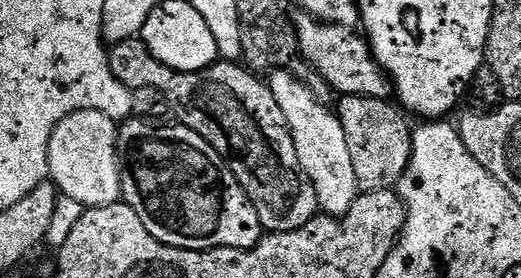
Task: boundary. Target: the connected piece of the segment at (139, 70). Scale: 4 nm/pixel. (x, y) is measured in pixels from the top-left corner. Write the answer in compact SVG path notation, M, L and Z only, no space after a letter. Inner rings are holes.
M139 37L115 43L108 50L108 66L117 80L126 84L128 90L135 92L142 88L158 88L158 92L166 95L174 114L180 117L177 118L179 125L198 132L198 136L205 138L224 157L230 172L234 172L240 186L248 193L265 231L274 234L290 232L302 228L310 219L317 217L320 205L314 184L306 176L302 164L298 164L298 152L294 152L294 140L290 136L286 116L282 116L282 108L278 108L278 100L274 100L274 92L267 81L259 82L256 79L259 77L253 71L235 62L223 60L199 74L183 74L171 70L148 51Z

